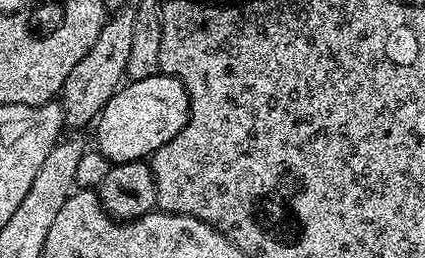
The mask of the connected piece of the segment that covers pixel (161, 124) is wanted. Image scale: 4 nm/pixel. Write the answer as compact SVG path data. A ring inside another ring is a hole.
M156 75L140 81L128 80L105 103L94 122L94 148L116 165L150 158L169 139L185 127L191 114L191 104L185 87L170 75Z

